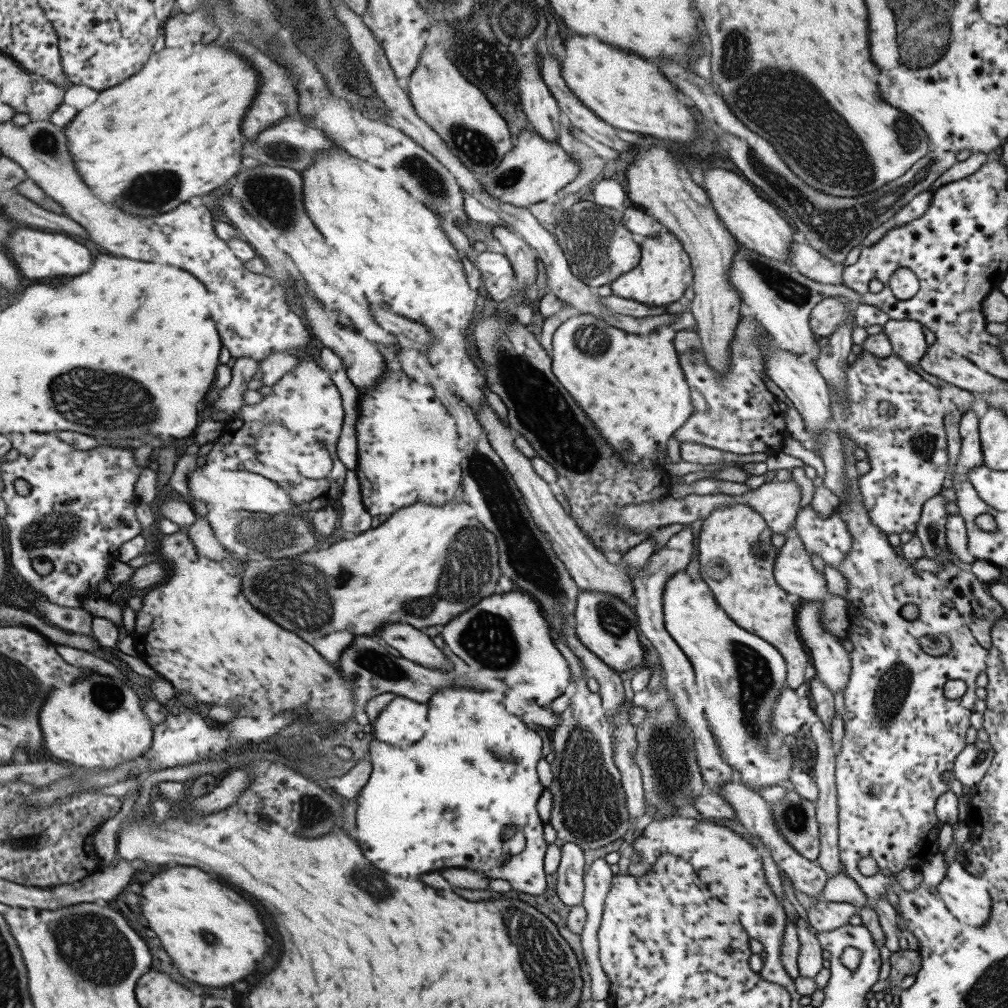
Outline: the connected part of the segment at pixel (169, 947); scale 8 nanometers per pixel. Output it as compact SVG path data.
M176 866L152 876L140 890L142 914L150 922L150 928L158 934L162 948L168 952L178 972L192 982L204 986L230 986L236 980L248 978L258 970L258 962L270 952L266 944L266 926L262 914L246 902L240 894L212 880L206 872L192 866Z

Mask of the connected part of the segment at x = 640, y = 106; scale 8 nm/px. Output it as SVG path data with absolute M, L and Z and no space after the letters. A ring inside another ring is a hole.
M576 33L568 34L563 42L566 50L566 58L561 62L561 75L568 88L604 122L614 128L621 128L628 132L636 132L655 136L656 138L668 138L668 140L694 140L696 138L696 122L686 108L686 103L676 99L676 93L680 90L674 88L675 84L668 82L662 76L662 70L658 66L652 66L646 58L628 54L618 48L612 48L601 40L594 40L590 36Z

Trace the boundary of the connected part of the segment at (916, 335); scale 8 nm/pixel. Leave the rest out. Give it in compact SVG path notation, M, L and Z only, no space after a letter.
M888 319L883 332L888 335L894 351L906 364L919 366L927 354L928 342L924 339L923 324L915 320Z

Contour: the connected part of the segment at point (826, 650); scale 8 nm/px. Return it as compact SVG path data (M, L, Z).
M803 601L800 608L797 609L797 629L802 639L802 643L808 649L810 659L812 659L813 668L816 669L817 677L822 684L828 686L828 690L833 694L846 690L846 684L850 680L851 659L849 653L844 650L842 640L838 640L821 623L821 608L823 601Z

